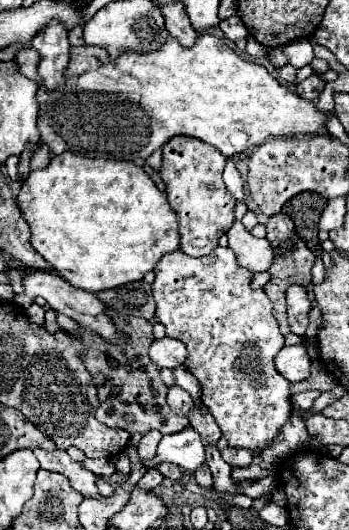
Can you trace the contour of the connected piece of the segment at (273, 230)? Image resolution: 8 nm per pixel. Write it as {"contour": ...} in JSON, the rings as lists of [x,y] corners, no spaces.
{"contour":[[[277,213],[273,217],[269,217],[269,221],[265,223],[267,227],[267,239],[273,247],[273,253],[275,253],[275,259],[273,259],[273,265],[269,267],[269,283],[265,285],[265,293],[269,295],[271,303],[273,303],[273,317],[277,319],[279,323],[279,329],[283,335],[289,333],[289,323],[287,323],[287,313],[285,313],[285,291],[289,285],[293,283],[311,283],[311,267],[313,267],[313,261],[315,261],[315,255],[311,253],[311,249],[303,243],[303,239],[297,235],[295,231],[295,225],[293,221],[289,219],[289,215],[285,213]]]}

